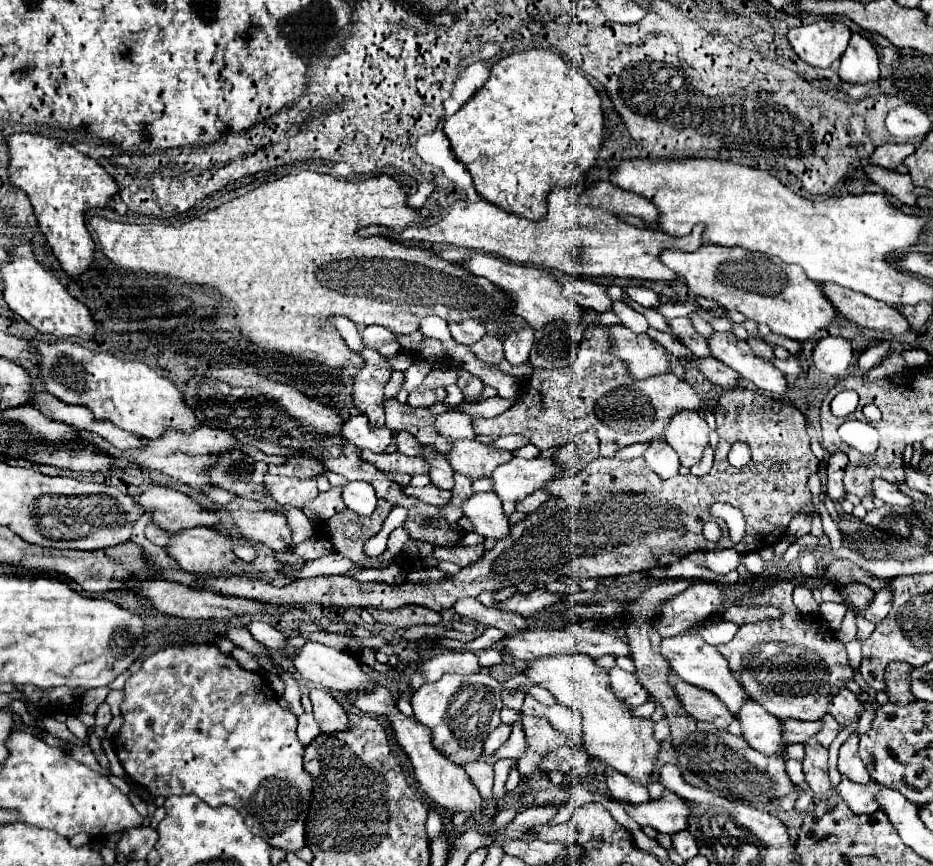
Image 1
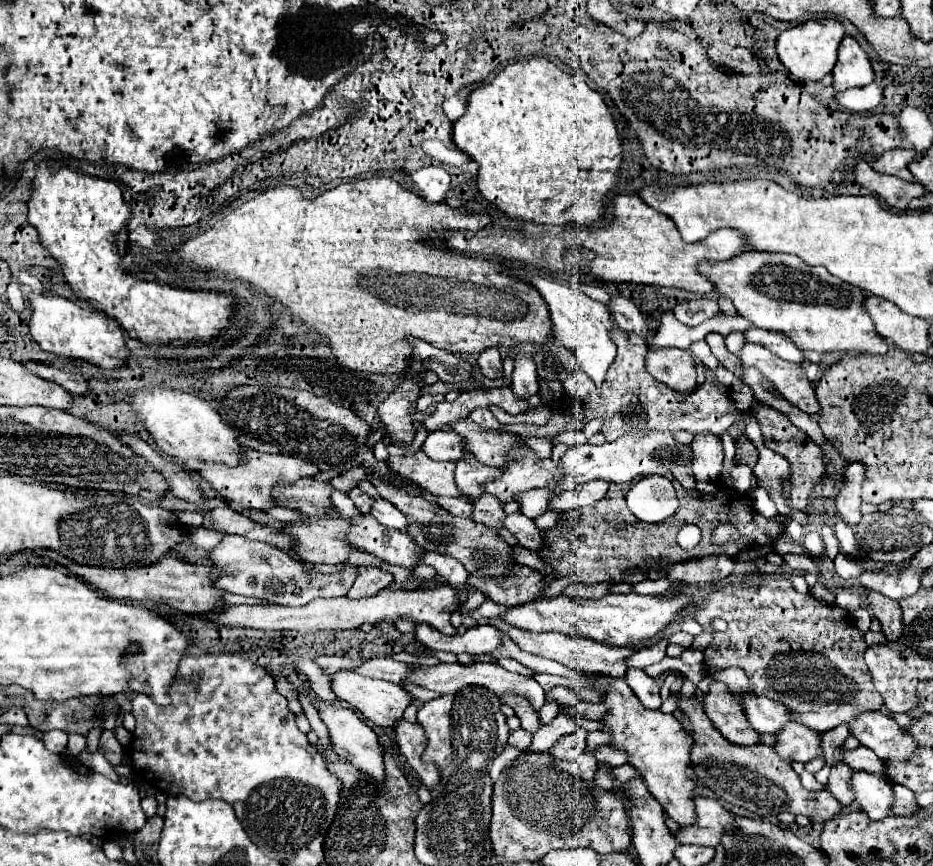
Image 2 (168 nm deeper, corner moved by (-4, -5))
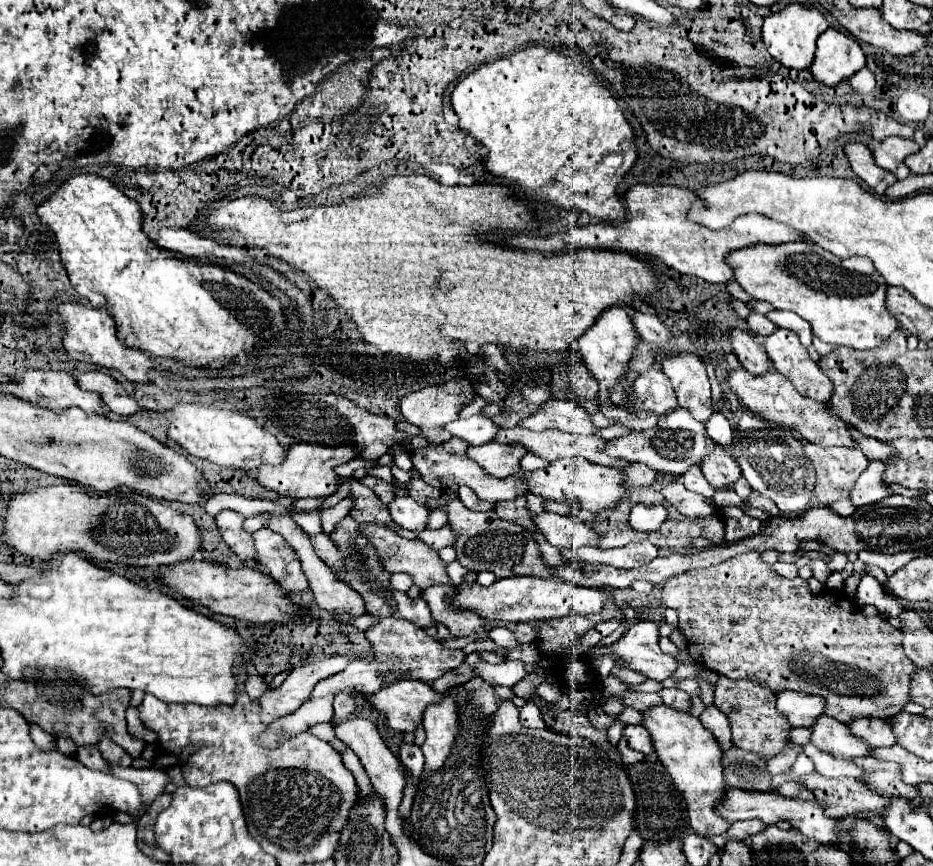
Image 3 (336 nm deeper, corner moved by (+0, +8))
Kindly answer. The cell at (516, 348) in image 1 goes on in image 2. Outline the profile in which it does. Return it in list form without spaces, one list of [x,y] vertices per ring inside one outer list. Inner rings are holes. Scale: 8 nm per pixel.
[[[530,354],[516,356],[514,362],[516,362],[516,368],[512,374],[512,392],[514,392],[516,400],[528,400],[530,396],[538,394],[536,366],[534,366]]]

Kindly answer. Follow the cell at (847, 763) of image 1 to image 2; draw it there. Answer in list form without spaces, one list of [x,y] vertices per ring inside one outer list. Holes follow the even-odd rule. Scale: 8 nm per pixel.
[[[856,772],[852,776],[852,790],[856,794],[856,804],[872,818],[872,820],[882,820],[882,818],[888,818],[888,816],[894,816],[890,814],[890,806],[894,804],[894,792],[892,792],[892,786],[882,778],[882,776],[874,776],[874,774],[868,774],[868,772]]]

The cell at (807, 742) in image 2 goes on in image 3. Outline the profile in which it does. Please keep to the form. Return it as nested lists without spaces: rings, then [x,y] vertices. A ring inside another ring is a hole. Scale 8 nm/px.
[[[828,715],[816,717],[808,729],[812,733],[812,743],[836,759],[852,761],[854,757],[868,757],[872,751],[868,743],[862,743],[850,735],[846,723],[840,723]]]

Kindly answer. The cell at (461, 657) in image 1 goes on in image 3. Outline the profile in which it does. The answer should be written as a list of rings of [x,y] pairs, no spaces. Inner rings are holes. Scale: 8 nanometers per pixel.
[[[330,655],[330,657],[318,659],[314,663],[294,667],[292,673],[286,677],[286,681],[276,691],[268,691],[260,697],[262,719],[270,723],[278,717],[284,717],[288,713],[296,711],[296,707],[300,707],[302,701],[306,701],[310,697],[310,693],[318,681],[338,673],[352,661],[356,661],[354,655]]]

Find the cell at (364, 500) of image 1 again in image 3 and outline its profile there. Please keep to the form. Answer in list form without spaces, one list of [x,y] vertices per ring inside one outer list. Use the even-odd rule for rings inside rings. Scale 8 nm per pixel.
[[[410,495],[394,497],[386,507],[396,525],[410,529],[410,531],[418,531],[418,529],[426,527],[428,509],[424,505],[420,505],[418,501],[414,501]]]

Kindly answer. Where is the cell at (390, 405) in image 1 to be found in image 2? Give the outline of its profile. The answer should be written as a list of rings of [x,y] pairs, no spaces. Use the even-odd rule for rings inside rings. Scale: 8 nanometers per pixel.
[[[470,418],[456,422],[452,430],[466,440],[466,450],[486,466],[502,466],[502,462],[506,462],[504,450],[510,450],[510,446],[524,446],[520,436],[508,434],[508,432],[502,432],[502,434],[486,432]]]

